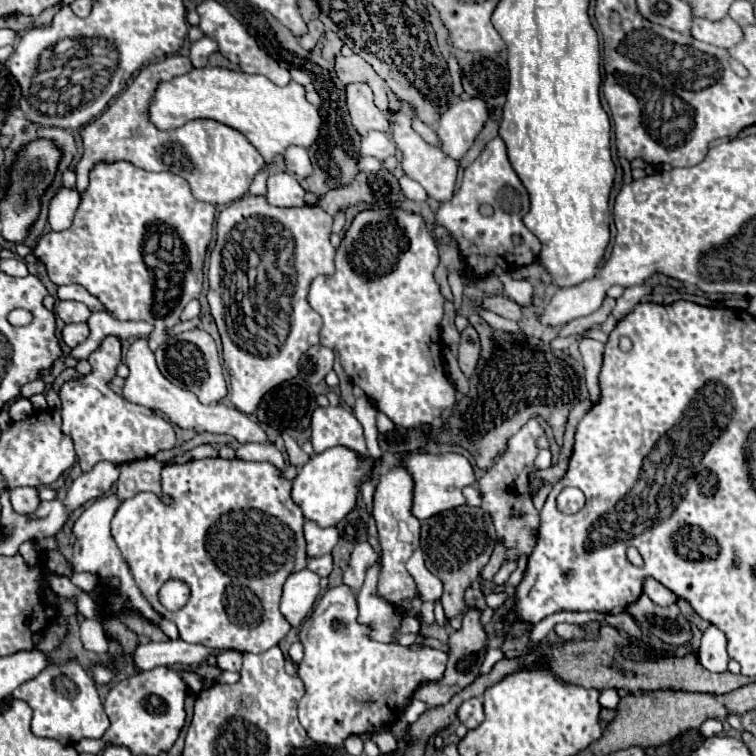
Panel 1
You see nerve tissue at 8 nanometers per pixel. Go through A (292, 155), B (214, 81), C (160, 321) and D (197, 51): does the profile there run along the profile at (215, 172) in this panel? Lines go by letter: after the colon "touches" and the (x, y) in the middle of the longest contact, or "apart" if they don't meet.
A: apart
B: touches (205, 118)
C: touches (153, 171)
D: touches (191, 62)

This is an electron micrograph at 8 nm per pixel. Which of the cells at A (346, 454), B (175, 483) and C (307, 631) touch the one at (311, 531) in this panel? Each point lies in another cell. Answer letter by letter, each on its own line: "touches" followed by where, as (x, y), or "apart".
A: touches (319, 524)
B: touches (304, 538)
C: apart

